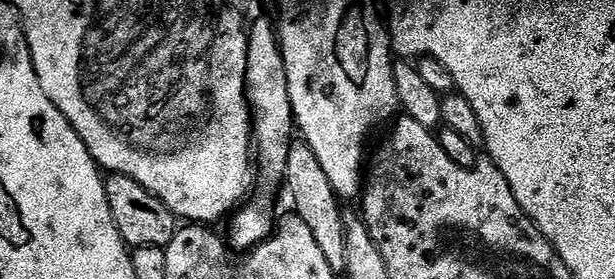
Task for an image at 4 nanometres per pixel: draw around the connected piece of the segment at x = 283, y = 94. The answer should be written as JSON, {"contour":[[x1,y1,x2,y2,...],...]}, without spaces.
{"contour":[[259,16,255,23,250,23,247,36,245,92,247,107,251,109,251,136,253,154,257,159,257,190,260,190,260,194,256,193,230,215,229,245,235,252,252,250,271,237,277,225,277,213,271,207,271,197,284,185,286,161,297,134,293,104,289,100,289,76,285,72,283,49,279,47,276,23,271,21,270,17]]}

